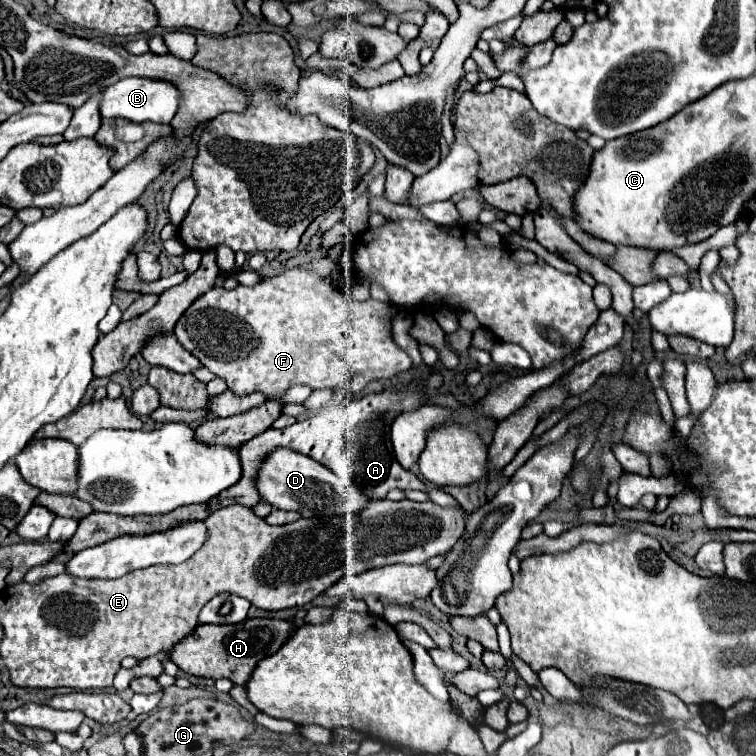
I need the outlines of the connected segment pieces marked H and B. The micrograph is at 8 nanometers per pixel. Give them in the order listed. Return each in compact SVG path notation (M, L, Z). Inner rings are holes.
M253 618L235 626L211 626L199 624L191 634L181 638L169 652L169 660L183 672L201 678L229 678L233 684L247 684L253 668L259 660L275 654L289 638L293 626L285 620L261 620Z
M123 78L117 84L111 84L105 90L101 100L101 116L103 118L127 118L131 122L157 122L169 124L177 114L181 102L179 88L169 80L153 80L153 78Z

